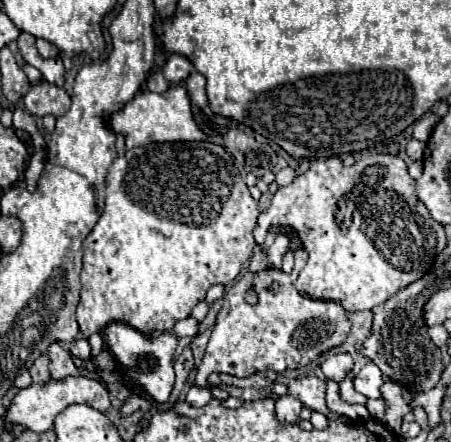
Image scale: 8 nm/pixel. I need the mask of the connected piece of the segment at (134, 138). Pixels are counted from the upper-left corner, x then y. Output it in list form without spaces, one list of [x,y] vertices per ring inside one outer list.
[[[171,86],[163,94],[143,90],[129,104],[125,104],[123,110],[113,114],[109,124],[117,134],[125,134],[127,148],[145,146],[145,144],[151,144],[151,142],[207,140],[207,136],[201,132],[201,128],[195,122],[195,116],[191,112],[191,100],[189,100],[189,94],[183,86]]]

